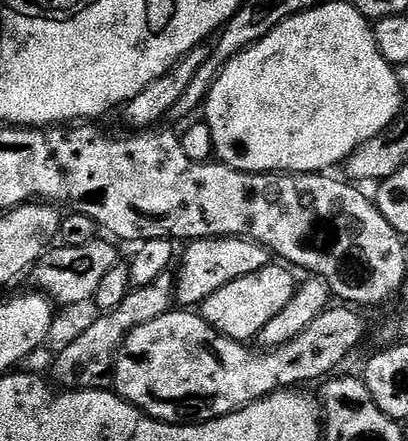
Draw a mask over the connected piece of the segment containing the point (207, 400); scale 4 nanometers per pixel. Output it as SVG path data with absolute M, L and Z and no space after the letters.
M348 305L333 306L323 311L301 335L294 337L294 341L285 347L251 351L248 348L251 346L227 339L214 330L204 320L203 314L192 309L173 309L154 321L146 321L146 325L138 325L124 338L120 354L116 357L114 390L121 399L133 403L138 410L151 419L159 419L161 423L195 425L221 419L273 395L275 391L296 389L304 385L300 383L312 383L315 379L323 380L331 376L335 372L332 370L364 339L364 319L359 313L359 310Z

